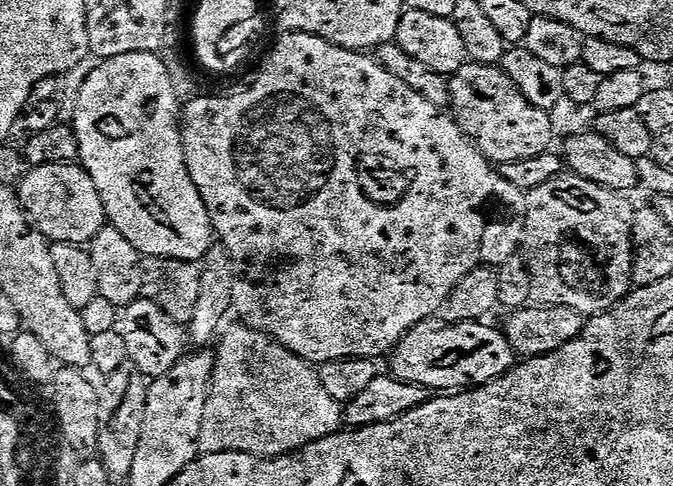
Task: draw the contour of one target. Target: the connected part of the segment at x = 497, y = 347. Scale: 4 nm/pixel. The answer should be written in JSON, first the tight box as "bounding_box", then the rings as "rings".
{"bounding_box":[390,320,518,390],"rings":[[[462,320],[459,322],[425,322],[415,324],[407,332],[399,344],[390,353],[390,372],[398,380],[405,380],[408,384],[417,384],[420,387],[431,390],[471,390],[489,384],[491,380],[497,380],[499,376],[505,376],[508,371],[516,367],[518,353],[512,347],[512,343],[503,331],[491,328],[488,322],[473,322]]]}

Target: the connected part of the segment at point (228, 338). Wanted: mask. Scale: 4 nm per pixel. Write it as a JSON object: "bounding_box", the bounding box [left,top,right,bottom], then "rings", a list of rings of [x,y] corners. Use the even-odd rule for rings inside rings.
{"bounding_box":[201,327,345,456],"rings":[[[239,327],[225,331],[214,348],[216,365],[206,414],[202,414],[201,453],[249,452],[255,456],[282,456],[341,431],[345,423],[344,408],[341,401],[332,398],[326,386],[322,386],[319,371],[275,340],[253,328]]]}

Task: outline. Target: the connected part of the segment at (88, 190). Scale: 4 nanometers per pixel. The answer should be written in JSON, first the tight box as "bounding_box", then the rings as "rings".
{"bounding_box":[18,163,106,246],"rings":[[[79,163],[29,167],[28,173],[20,179],[18,195],[32,227],[52,244],[70,242],[87,246],[92,243],[94,234],[106,226],[98,186],[94,186],[90,174]]]}

